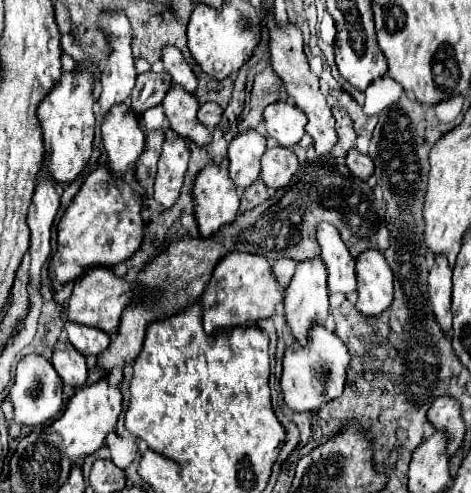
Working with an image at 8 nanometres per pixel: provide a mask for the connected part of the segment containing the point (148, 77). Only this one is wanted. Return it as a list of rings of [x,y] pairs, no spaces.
[[[153,71],[137,75],[137,83],[131,93],[131,105],[137,113],[143,113],[145,109],[151,109],[163,101],[165,93],[173,85],[171,77],[169,77],[169,85],[167,85],[163,75],[165,73],[153,73]]]

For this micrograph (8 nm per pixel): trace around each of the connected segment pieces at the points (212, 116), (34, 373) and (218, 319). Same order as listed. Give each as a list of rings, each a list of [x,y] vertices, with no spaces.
[[[203,103],[203,105],[199,107],[199,113],[197,113],[199,121],[201,121],[209,131],[213,131],[213,129],[217,127],[217,123],[221,121],[221,115],[223,115],[223,109],[221,109],[217,103]]]
[[[25,355],[15,373],[15,381],[9,391],[9,399],[13,403],[13,421],[21,427],[41,427],[49,419],[53,419],[63,405],[63,381],[59,379],[57,371],[51,367],[51,363],[41,355]]]
[[[231,253],[225,255],[213,269],[211,281],[201,295],[201,321],[205,333],[215,333],[217,329],[255,325],[259,319],[267,319],[275,313],[277,305],[283,301],[283,291],[271,273],[271,263],[259,255],[251,253]]]

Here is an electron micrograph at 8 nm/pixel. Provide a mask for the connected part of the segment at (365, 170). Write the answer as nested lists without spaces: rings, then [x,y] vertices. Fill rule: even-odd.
[[[351,149],[351,151],[347,153],[345,163],[347,163],[349,171],[351,171],[355,177],[363,179],[363,181],[367,181],[367,179],[373,175],[373,161],[371,161],[371,157],[359,153],[357,149]]]

